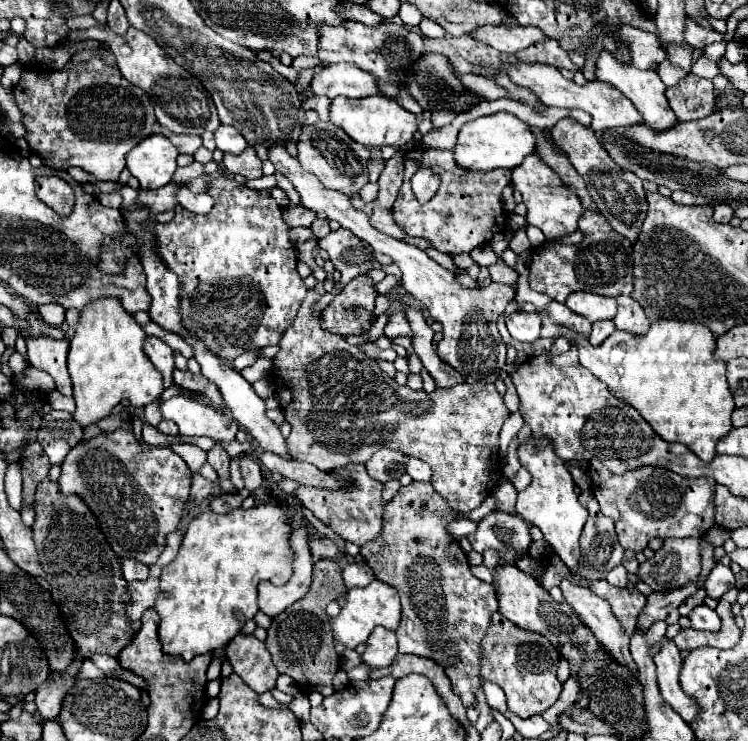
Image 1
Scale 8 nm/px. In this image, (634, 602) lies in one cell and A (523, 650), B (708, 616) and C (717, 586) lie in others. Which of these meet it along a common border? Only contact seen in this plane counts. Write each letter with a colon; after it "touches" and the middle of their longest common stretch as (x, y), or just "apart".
A: apart
B: apart
C: apart

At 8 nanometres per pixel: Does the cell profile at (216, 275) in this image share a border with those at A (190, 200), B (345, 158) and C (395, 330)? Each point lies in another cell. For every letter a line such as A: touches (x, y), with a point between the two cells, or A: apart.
A: touches (205, 213)
B: apart
C: apart

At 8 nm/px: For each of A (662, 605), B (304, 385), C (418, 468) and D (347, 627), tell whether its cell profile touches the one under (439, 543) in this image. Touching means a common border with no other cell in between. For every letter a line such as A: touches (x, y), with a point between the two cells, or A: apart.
A: apart
B: touches (443, 497)
C: touches (421, 480)
D: touches (398, 597)

